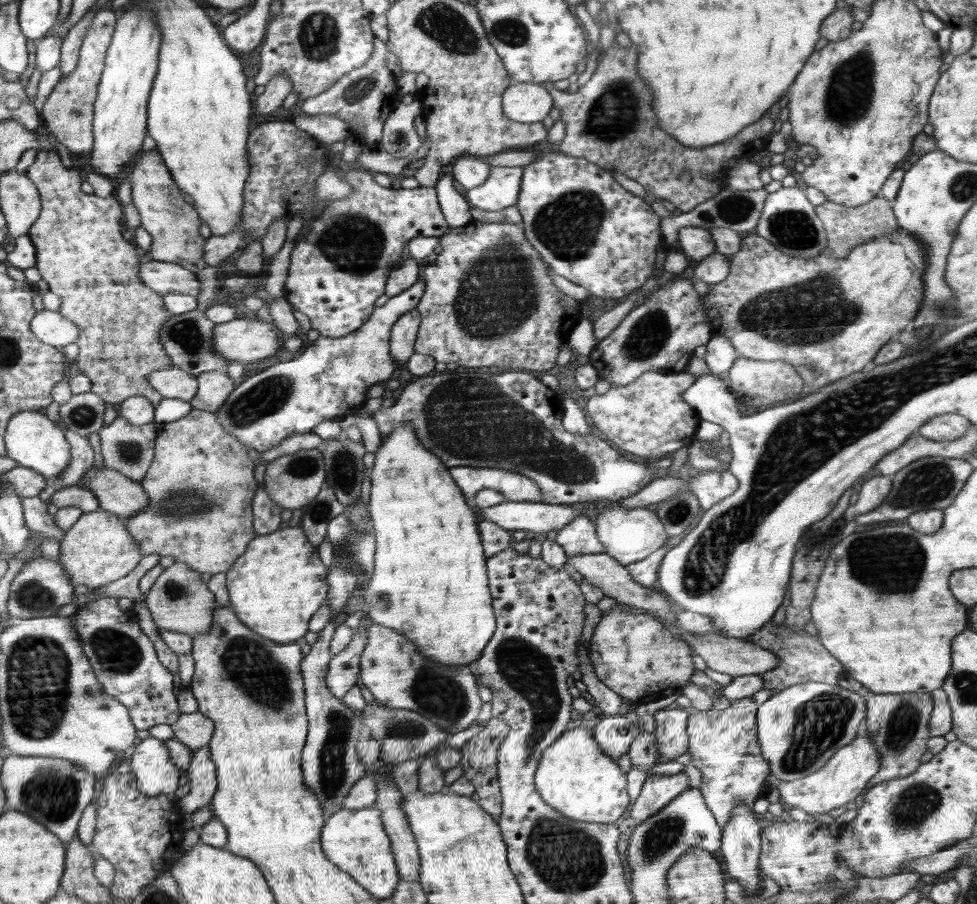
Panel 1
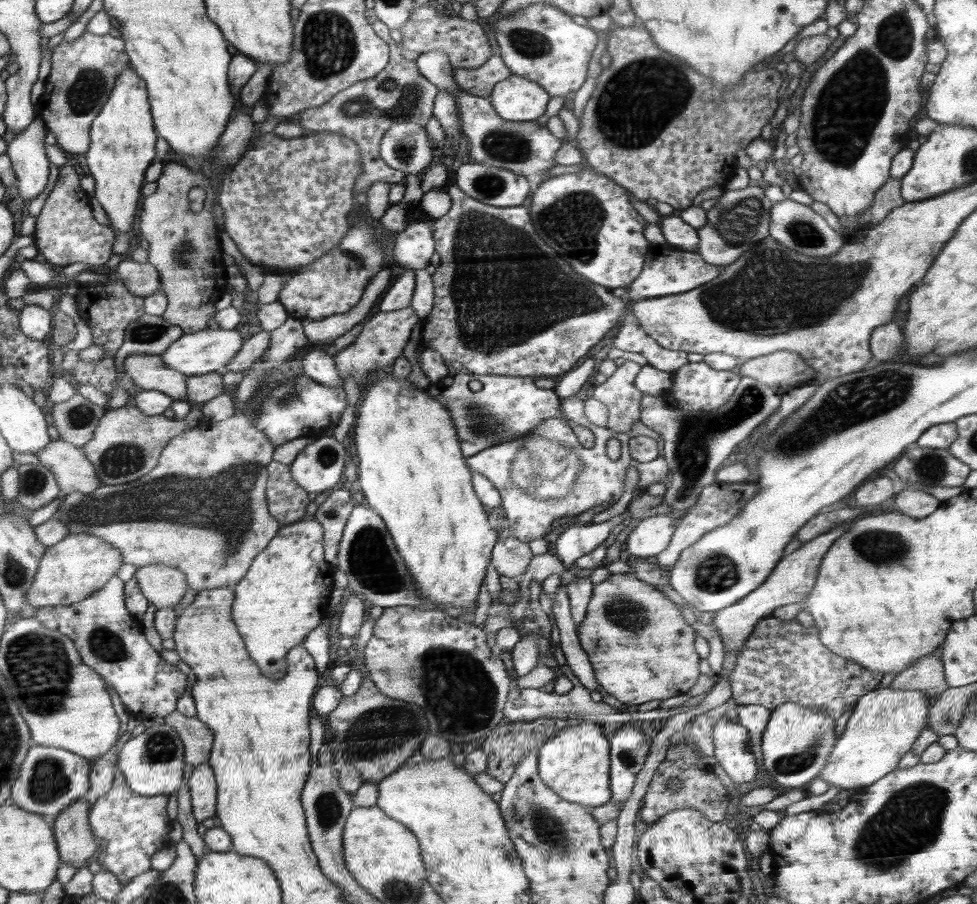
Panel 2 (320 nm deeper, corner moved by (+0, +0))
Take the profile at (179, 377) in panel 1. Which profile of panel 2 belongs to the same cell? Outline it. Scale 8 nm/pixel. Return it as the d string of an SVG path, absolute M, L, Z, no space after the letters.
M130 354L123 364L127 375L143 390L157 390L176 400L186 399L190 376L164 364L162 356Z

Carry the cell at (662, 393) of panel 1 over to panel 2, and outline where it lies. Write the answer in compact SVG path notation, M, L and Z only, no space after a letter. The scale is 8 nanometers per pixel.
M625 361L621 366L617 366L616 371L608 379L594 388L592 396L600 400L608 407L607 427L616 432L626 432L640 418L640 399L644 392L640 392L634 386L634 379L642 366L633 361Z

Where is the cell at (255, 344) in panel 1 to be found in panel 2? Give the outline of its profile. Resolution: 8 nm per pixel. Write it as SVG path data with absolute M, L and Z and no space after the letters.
M244 326L235 327L232 330L207 328L200 332L182 335L161 356L164 364L178 372L183 372L185 375L191 376L214 372L221 366L226 366L241 350L244 344L242 343L244 334Z

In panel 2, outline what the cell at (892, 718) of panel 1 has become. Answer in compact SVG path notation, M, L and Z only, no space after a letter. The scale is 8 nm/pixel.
M934 653L919 658L911 667L899 672L889 687L892 690L924 692L931 701L949 688L943 662Z

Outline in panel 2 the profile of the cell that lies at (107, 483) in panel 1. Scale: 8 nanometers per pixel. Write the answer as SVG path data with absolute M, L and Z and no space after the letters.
M51 439L48 446L35 452L39 462L55 473L55 479L64 493L92 492L102 484L94 472L94 465L80 447L64 439Z

